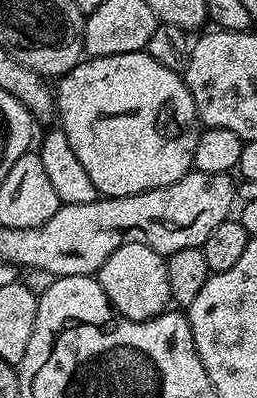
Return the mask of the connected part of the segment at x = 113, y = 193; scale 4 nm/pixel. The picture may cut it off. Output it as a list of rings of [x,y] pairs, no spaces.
[[[146,50],[133,53],[121,53],[120,55],[101,55],[98,57],[84,58],[69,74],[58,80],[57,87],[57,119],[60,119],[61,129],[77,157],[81,161],[81,169],[89,173],[89,181],[97,185],[100,196],[116,199],[117,197],[131,197],[132,195],[145,195],[158,187],[169,185],[177,181],[181,176],[192,170],[195,161],[195,143],[199,140],[199,115],[195,112],[195,102],[187,88],[186,78],[180,72],[173,69],[165,69],[161,61],[153,61],[153,57],[147,55]]]

